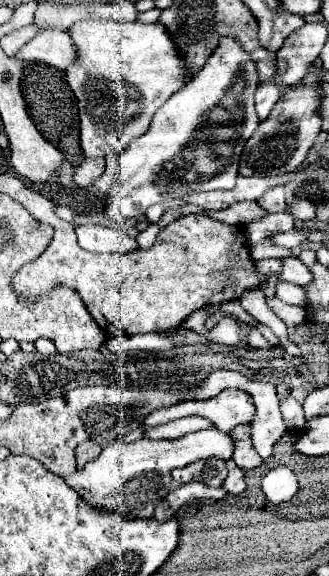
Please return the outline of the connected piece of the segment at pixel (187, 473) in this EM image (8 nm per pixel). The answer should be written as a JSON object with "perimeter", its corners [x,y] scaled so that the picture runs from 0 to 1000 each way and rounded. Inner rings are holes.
{"perimeter":[[[602,799],[590,806],[571,806],[571,813],[523,816],[523,830],[535,837],[608,833],[638,844],[675,844],[687,823],[693,823],[693,816],[687,816],[681,799]]]}

